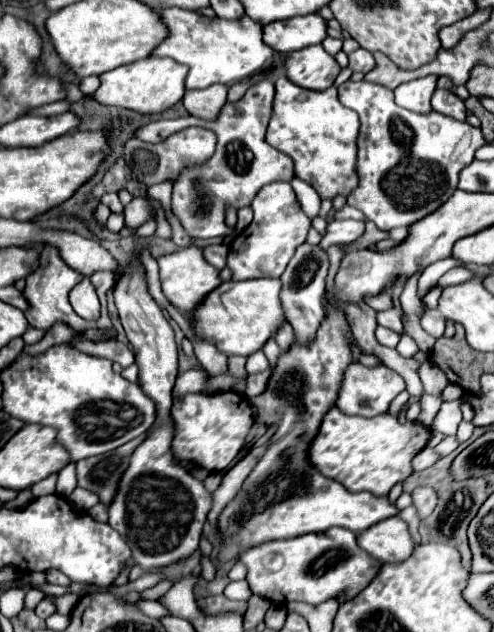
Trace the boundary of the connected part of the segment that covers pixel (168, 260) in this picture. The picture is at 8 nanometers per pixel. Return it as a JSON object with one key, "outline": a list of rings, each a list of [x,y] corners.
{"outline":[[[190,246],[190,248],[158,258],[158,266],[160,266],[162,292],[170,300],[170,304],[174,304],[180,310],[194,310],[198,304],[202,304],[202,300],[206,298],[206,294],[210,294],[210,290],[222,284],[220,272],[204,260],[202,250],[198,250],[196,246]]]}

